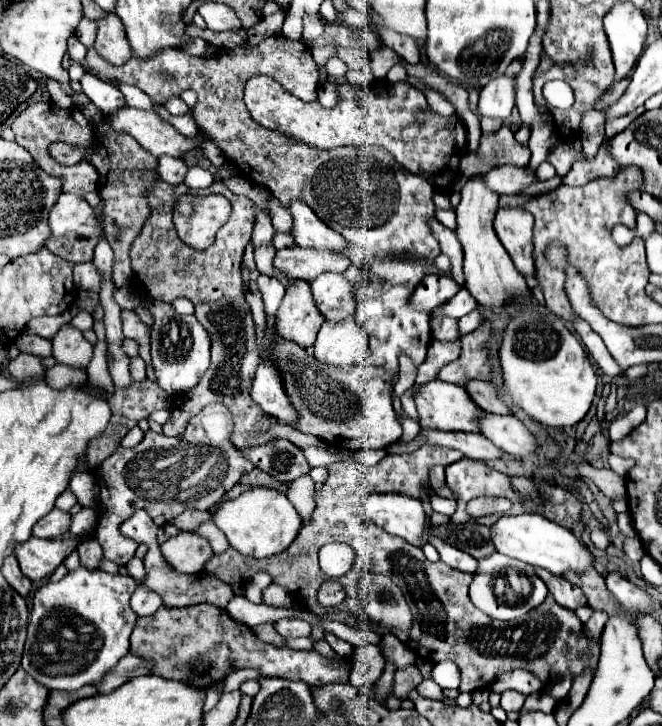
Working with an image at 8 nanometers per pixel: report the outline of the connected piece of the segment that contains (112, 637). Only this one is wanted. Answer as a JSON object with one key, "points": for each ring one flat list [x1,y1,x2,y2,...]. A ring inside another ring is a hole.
{"points":[[78,566,76,570,68,572,60,582,48,582,42,588,38,588,36,594,34,594,34,606,32,606,32,612,30,612,28,638,26,638,26,646,24,646,24,654,22,654,22,668,34,680,38,680,42,686,46,686,48,690,78,690,84,684,96,684,122,656,128,654,128,648,130,648,130,632,134,628,134,620,138,618,132,612,132,608,130,608,130,596,136,590,136,586,138,584,136,584,136,580,132,576,126,576,126,574,108,574,108,572,100,570,100,568,84,568,84,566]]}

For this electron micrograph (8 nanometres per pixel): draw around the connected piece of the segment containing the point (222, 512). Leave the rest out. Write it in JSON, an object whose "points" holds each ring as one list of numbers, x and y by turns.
{"points":[[252,488,234,500,222,502,212,514,212,520,218,522,218,528,234,550,254,558,270,558,284,552,294,542,302,526,302,518,286,494,270,488]]}

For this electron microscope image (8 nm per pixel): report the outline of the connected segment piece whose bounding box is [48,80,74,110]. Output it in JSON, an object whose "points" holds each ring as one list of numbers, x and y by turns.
{"points":[[48,80,48,92,50,92,52,102,54,102,58,108,64,108,64,110,74,108,74,102,60,90,60,86,58,86,56,80]]}

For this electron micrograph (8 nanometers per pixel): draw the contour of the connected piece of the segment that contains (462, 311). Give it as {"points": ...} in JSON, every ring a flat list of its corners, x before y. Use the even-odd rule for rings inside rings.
{"points":[[462,290,456,296,452,296,448,302,444,302,440,306,440,312,448,318,462,318,468,312,472,312,476,308,476,300,470,296,470,292]]}

